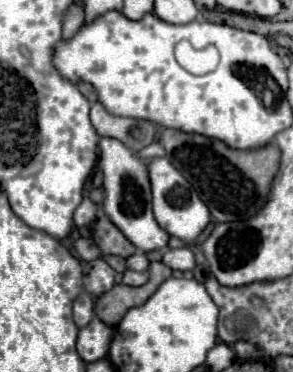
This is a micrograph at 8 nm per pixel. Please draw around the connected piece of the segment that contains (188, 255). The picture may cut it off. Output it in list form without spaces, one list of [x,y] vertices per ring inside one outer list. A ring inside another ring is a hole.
[[[186,246],[174,248],[174,250],[166,250],[164,256],[162,256],[162,262],[166,266],[170,266],[172,270],[182,270],[182,272],[194,270],[194,266],[196,266],[194,252],[190,248],[186,248]]]

